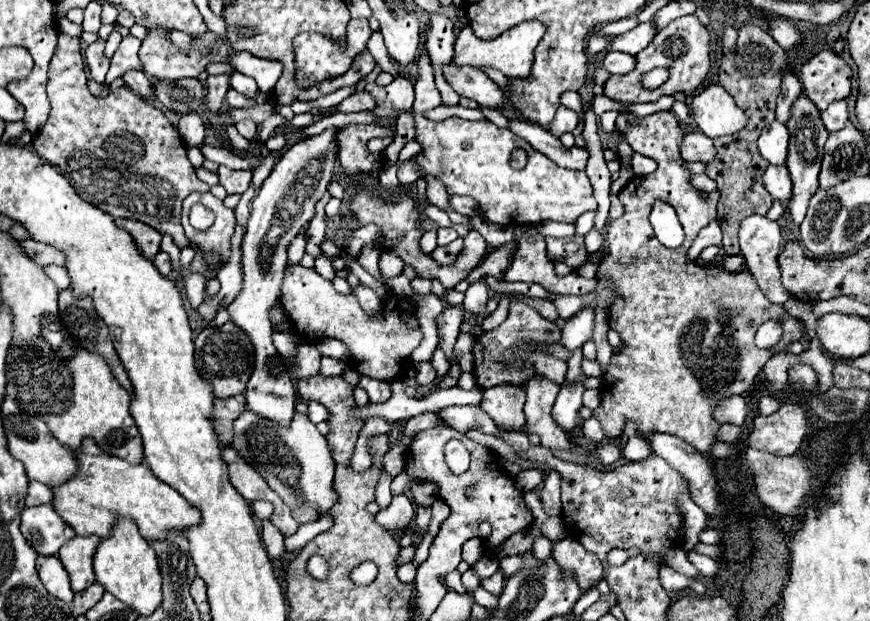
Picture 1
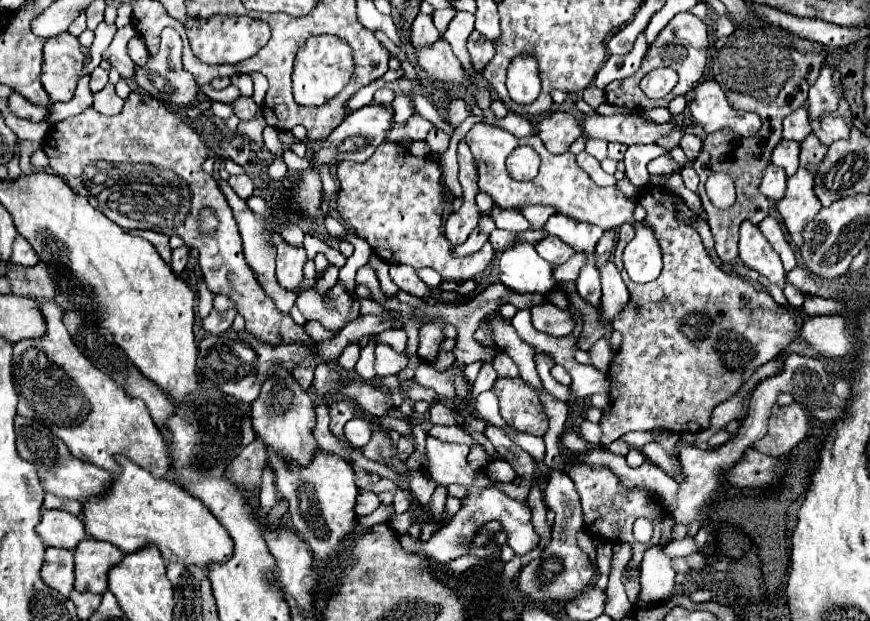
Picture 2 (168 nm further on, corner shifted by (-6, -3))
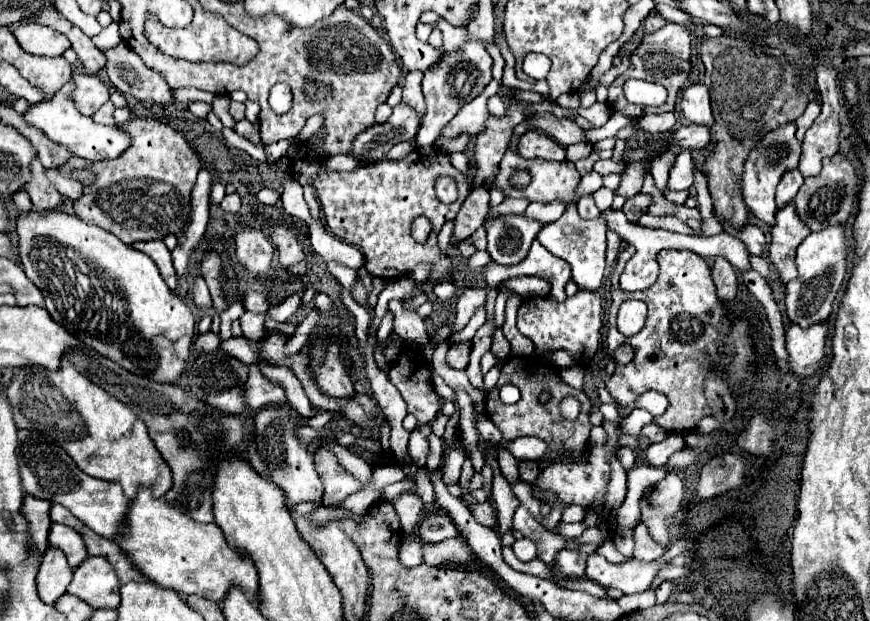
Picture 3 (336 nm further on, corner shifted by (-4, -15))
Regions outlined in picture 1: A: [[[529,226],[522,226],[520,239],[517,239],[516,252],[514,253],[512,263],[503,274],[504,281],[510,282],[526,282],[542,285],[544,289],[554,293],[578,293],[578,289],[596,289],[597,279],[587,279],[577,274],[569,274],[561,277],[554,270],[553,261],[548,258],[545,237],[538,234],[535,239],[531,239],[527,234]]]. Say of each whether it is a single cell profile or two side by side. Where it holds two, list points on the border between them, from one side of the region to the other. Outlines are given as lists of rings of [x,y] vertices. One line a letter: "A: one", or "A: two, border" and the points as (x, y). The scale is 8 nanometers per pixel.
A: one

